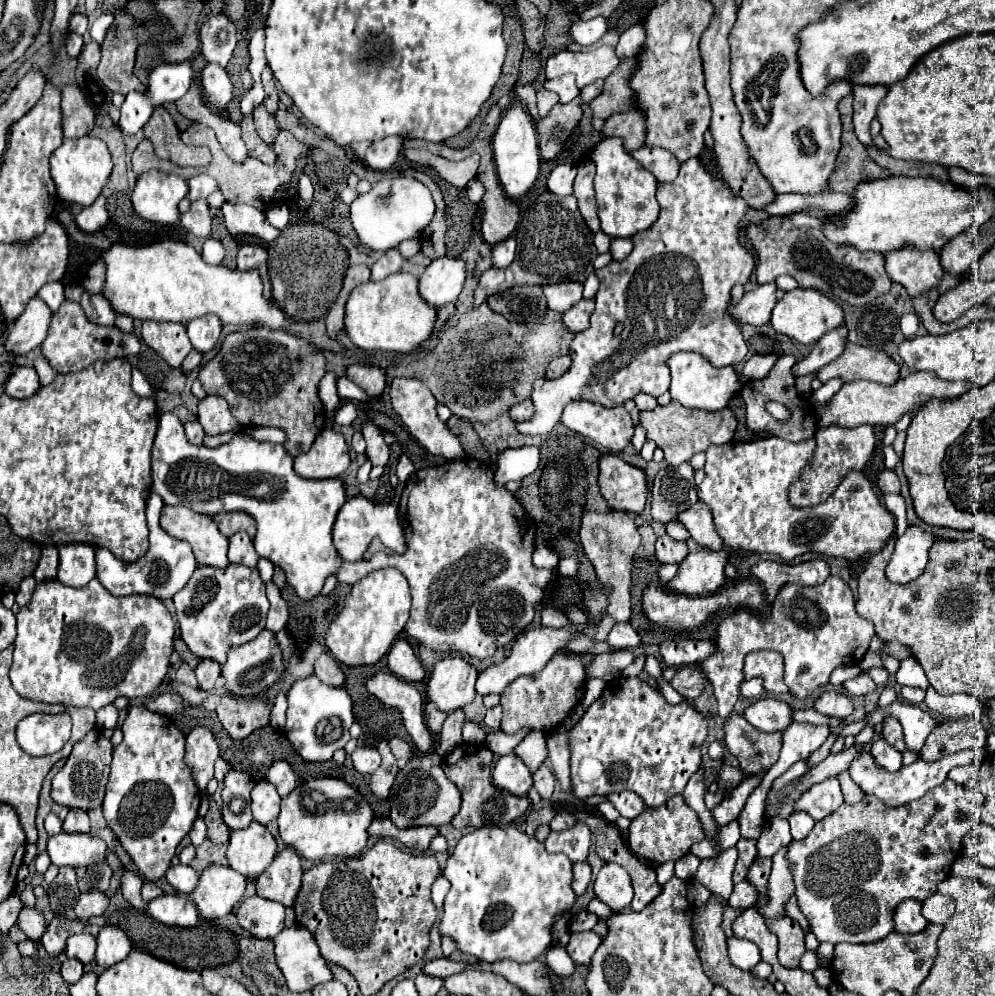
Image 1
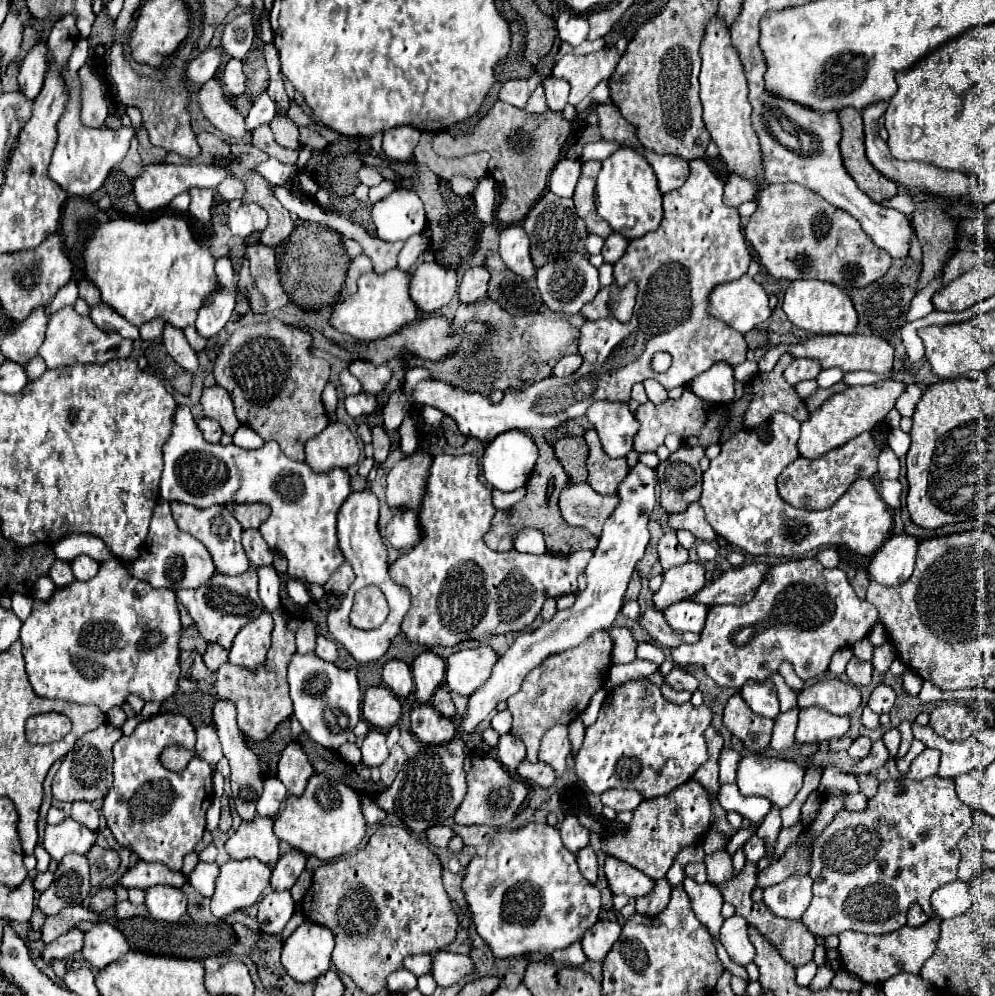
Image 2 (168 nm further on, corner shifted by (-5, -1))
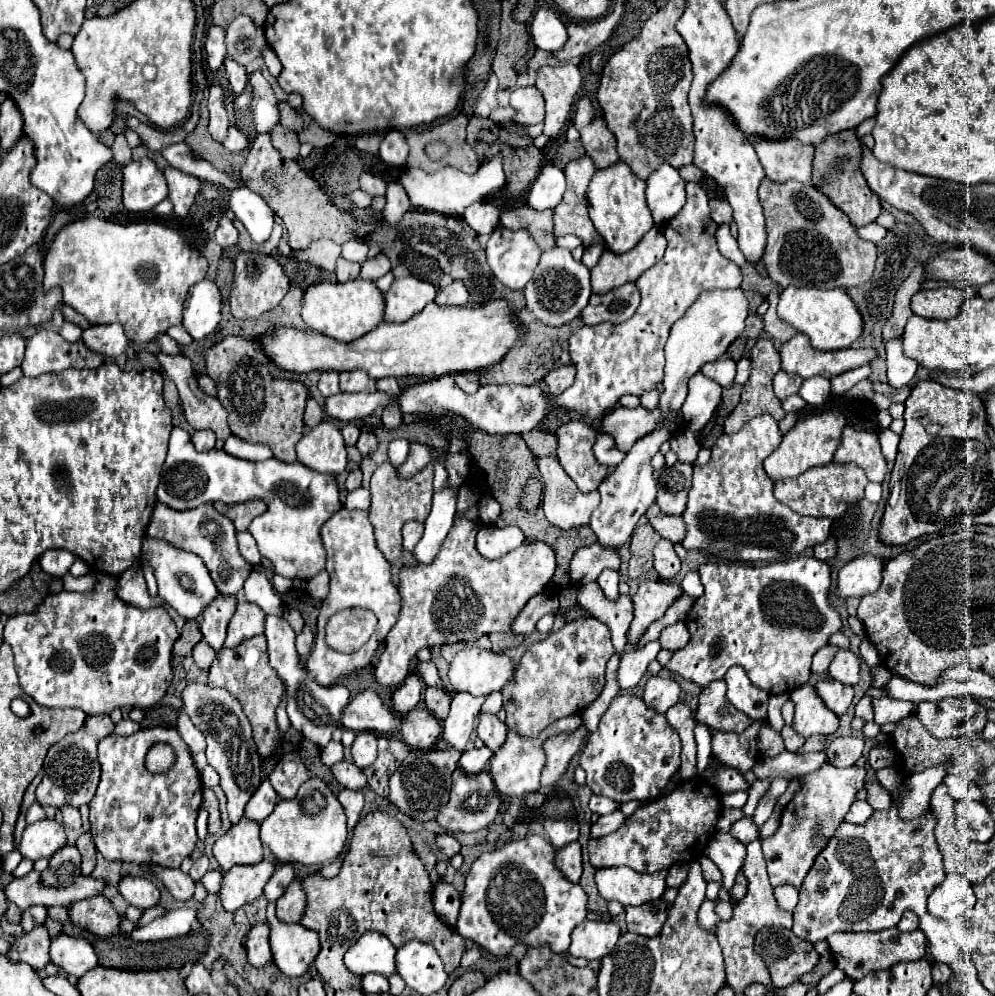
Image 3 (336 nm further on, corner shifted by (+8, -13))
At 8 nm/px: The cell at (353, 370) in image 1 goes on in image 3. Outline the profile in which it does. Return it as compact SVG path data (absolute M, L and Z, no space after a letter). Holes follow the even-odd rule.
M344 371L340 373L340 389L350 391L350 393L374 393L376 391L376 381L368 377L368 373L358 371Z

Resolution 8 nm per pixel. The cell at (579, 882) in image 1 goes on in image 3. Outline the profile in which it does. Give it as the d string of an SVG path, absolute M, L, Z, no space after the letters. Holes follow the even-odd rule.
M574 841L572 845L568 845L564 849L556 849L554 863L556 863L556 867L560 869L560 873L568 881L578 883L578 879L582 875L582 849L580 849L580 843Z

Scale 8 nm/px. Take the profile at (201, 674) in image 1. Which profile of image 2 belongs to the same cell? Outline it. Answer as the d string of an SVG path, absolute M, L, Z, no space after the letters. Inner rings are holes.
M209 645L207 651L205 651L205 655L203 655L203 661L205 661L207 669L215 673L221 665L225 665L225 661L227 661L227 649L223 649L219 645Z

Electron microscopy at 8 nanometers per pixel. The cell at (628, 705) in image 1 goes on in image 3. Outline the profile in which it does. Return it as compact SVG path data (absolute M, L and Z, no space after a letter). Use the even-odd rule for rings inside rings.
M624 693L612 699L598 729L590 733L580 767L586 771L592 793L606 795L618 805L632 799L654 799L680 767L680 737L662 713L648 709L640 697Z

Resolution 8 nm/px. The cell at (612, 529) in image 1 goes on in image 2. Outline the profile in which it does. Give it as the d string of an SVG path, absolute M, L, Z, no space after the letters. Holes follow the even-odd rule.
M571 485L561 495L561 515L569 525L577 525L599 539L605 517L613 513L619 497L595 493L591 485Z

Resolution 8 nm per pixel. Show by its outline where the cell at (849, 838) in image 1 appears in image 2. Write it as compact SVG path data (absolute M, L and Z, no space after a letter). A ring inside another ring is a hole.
M931 777L923 783L907 783L907 781L885 781L879 785L879 791L875 797L869 799L869 805L863 811L851 813L851 811L839 811L831 825L825 827L811 845L811 869L809 869L809 877L813 879L813 901L807 907L807 911L803 913L801 921L807 925L807 929L813 935L821 935L821 937L829 937L829 935L839 935L843 931L857 931L857 933L865 933L865 935L883 935L883 933L891 933L901 929L907 923L907 911L911 905L919 905L929 917L933 917L931 907L929 907L929 897L933 895L935 889L939 889L941 885L947 885L947 881L957 881L957 863L959 863L959 839L967 833L967 829L973 825L971 821L971 809L959 801L957 793L955 793L955 785L953 779L945 779L945 777Z

